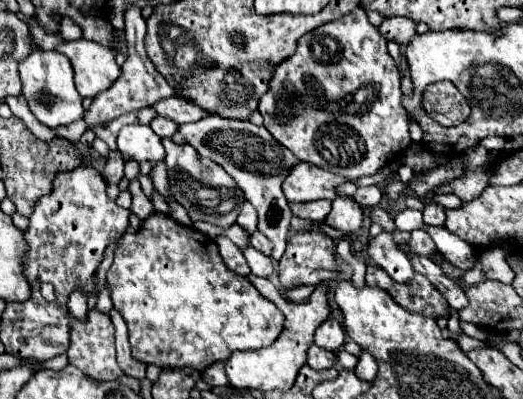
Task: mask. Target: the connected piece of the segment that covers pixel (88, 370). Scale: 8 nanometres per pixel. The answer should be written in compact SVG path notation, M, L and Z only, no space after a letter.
M98 307L88 311L86 319L76 319L68 311L68 321L70 321L70 349L68 349L68 361L80 371L84 371L88 377L96 381L114 381L124 375L116 361L116 349L114 349L114 325L108 315L104 315Z

